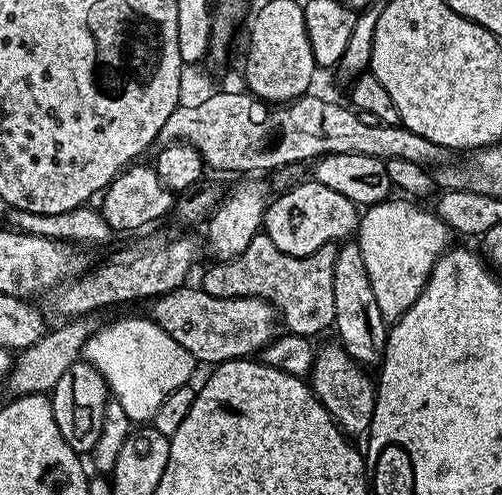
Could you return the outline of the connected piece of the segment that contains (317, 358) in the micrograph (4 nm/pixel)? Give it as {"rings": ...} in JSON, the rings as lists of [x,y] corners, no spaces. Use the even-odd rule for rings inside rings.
{"rings":[[[342,345],[336,347],[326,347],[317,352],[314,356],[314,368],[310,371],[308,382],[314,389],[314,395],[328,409],[328,413],[347,436],[365,436],[372,425],[372,413],[374,412],[374,396],[376,394],[376,383],[371,372],[363,364],[359,363],[353,355],[346,352]]]}

